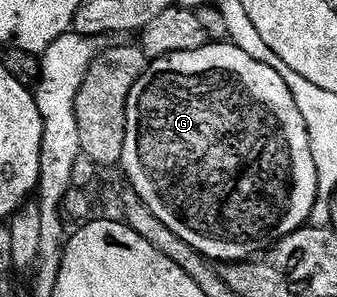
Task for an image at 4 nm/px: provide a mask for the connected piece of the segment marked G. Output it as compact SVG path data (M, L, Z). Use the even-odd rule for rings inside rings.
M210 41L202 49L190 49L186 53L163 55L161 59L153 59L149 62L148 68L142 73L142 77L138 77L134 89L130 89L130 97L126 105L126 145L122 149L119 166L121 168L124 167L124 175L128 178L127 186L131 190L136 191L138 197L142 197L142 201L150 209L150 213L154 213L154 217L158 217L158 221L162 221L162 225L166 225L166 229L178 233L178 237L182 237L182 241L186 241L186 245L190 245L198 253L205 255L209 261L220 259L219 262L221 264L239 263L243 260L263 255L265 251L275 247L276 244L283 241L290 233L294 233L298 228L305 226L308 223L310 213L314 209L316 200L321 198L318 193L318 169L314 169L314 153L310 153L310 137L306 129L306 121L302 117L302 112L298 110L298 104L294 101L294 93L290 93L290 85L286 85L282 73L270 69L270 65L266 65L262 61L254 61L254 57L250 57L250 53L242 53L242 49L235 47L231 41L223 43Z

